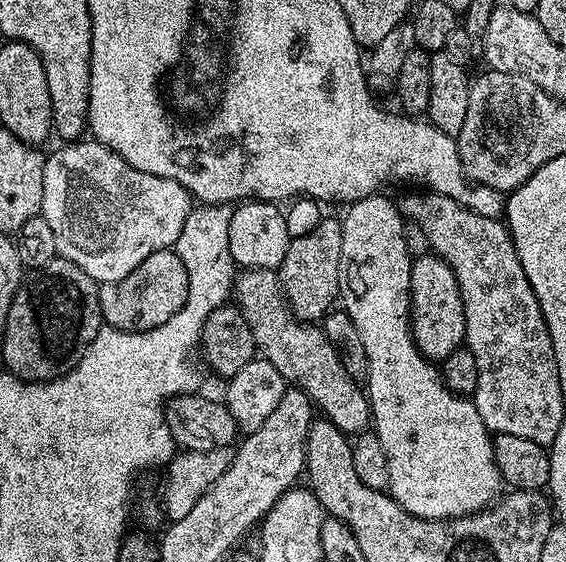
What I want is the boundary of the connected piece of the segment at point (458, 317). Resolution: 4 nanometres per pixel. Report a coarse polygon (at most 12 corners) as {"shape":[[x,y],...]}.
{"shape":[[436,254],[411,262],[410,326],[431,361],[463,346],[454,270]]}

